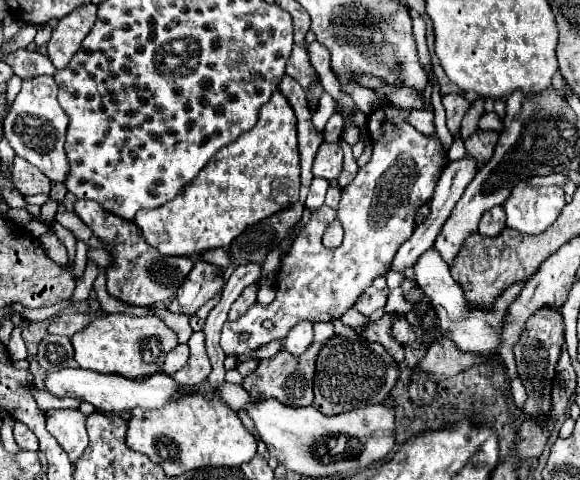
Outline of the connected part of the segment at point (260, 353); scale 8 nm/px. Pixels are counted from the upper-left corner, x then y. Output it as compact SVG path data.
M274 340L266 345L263 345L261 348L256 351L249 352L247 354L238 356L238 364L241 362L250 360L250 359L267 359L274 356L282 349L282 344L280 340Z

